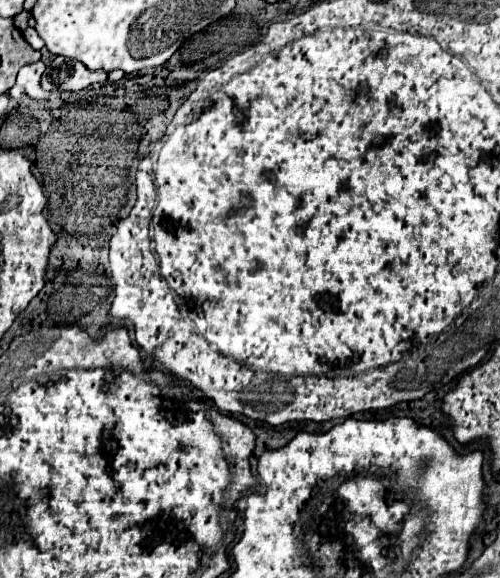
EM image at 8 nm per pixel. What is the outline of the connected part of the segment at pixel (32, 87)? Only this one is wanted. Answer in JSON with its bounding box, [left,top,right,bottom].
[17,60,49,100]

